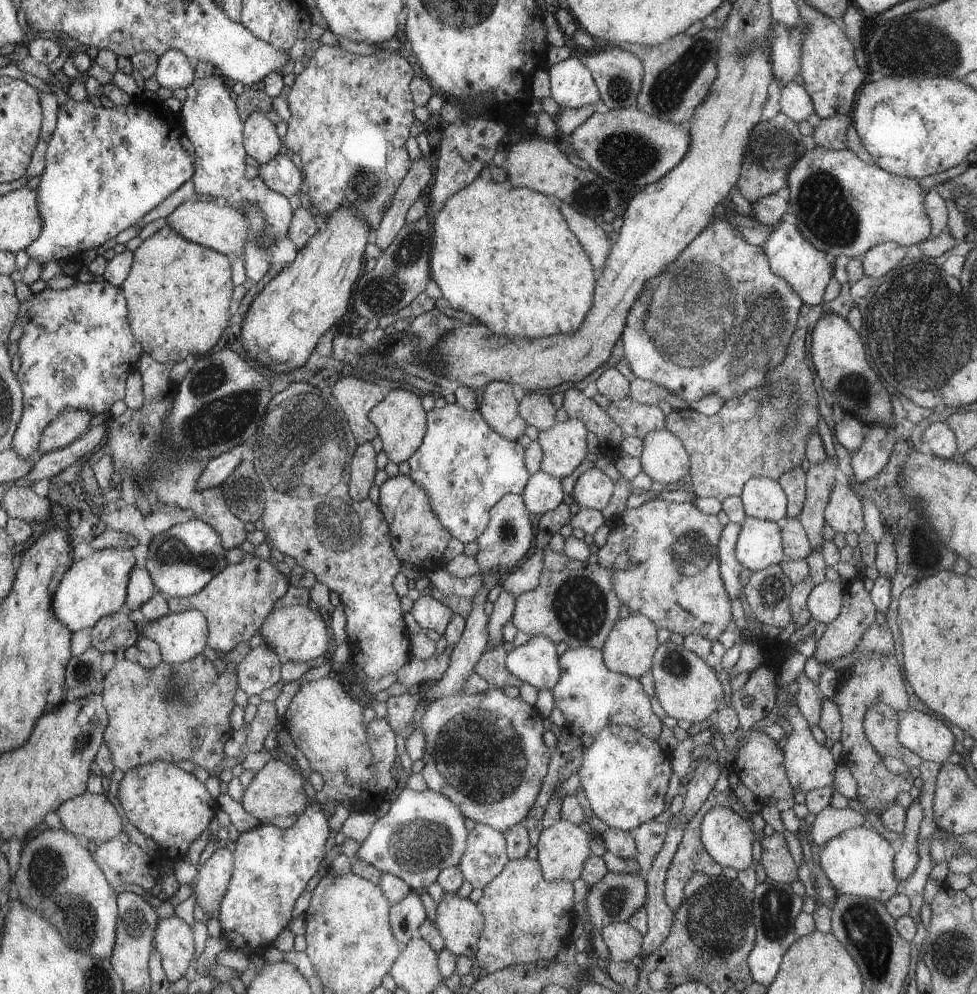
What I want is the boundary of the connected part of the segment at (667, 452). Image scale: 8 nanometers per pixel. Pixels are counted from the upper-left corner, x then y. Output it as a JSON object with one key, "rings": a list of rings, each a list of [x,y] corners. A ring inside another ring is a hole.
{"rings":[[[667,428],[648,432],[639,458],[643,471],[654,482],[664,485],[682,480],[692,468],[689,451],[681,439]]]}

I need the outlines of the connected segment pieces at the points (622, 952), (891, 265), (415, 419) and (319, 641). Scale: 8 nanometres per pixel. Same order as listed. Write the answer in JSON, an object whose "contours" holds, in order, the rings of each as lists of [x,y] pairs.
{"contours":[[[[627,921],[610,923],[601,930],[601,935],[609,948],[610,958],[615,963],[631,962],[642,950],[642,933]]],[[[882,243],[860,256],[866,275],[882,278],[906,259],[908,247],[896,243]]],[[[390,390],[390,394],[373,408],[369,418],[374,418],[374,426],[378,426],[380,431],[383,450],[394,464],[408,461],[422,444],[426,432],[426,412],[420,406],[420,396],[410,390]]],[[[284,605],[274,608],[259,632],[264,644],[276,653],[282,665],[290,661],[308,663],[312,659],[322,656],[330,644],[328,628],[326,628],[322,616],[314,610],[310,610],[308,605]]]]}

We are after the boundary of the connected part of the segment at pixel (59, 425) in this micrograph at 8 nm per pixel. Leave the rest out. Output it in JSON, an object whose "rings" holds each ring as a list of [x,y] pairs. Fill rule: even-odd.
{"rings":[[[68,409],[58,414],[41,434],[41,454],[63,449],[85,435],[93,414],[87,410]]]}

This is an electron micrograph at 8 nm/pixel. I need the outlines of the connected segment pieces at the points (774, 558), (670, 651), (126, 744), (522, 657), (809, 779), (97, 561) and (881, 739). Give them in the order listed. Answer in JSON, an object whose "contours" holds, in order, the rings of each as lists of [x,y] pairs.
{"contours":[[[[746,517],[737,538],[737,558],[752,571],[784,561],[784,537],[779,522]]],[[[672,641],[662,644],[653,658],[651,669],[655,682],[655,696],[660,701],[664,712],[676,720],[683,718],[688,722],[699,723],[710,719],[724,702],[724,688],[716,678],[714,670],[706,666],[702,657],[693,651],[686,650],[683,645]]],[[[200,653],[188,662],[171,665],[160,663],[156,668],[143,667],[123,655],[118,655],[113,668],[104,675],[102,688],[98,695],[108,711],[108,724],[105,726],[105,744],[112,753],[115,766],[126,772],[137,766],[147,765],[154,761],[176,762],[188,760],[196,766],[202,766],[210,775],[218,774],[223,768],[220,762],[224,760],[224,744],[228,744],[230,734],[230,712],[234,706],[234,690],[236,690],[236,674],[226,672],[218,674],[212,666],[212,661],[206,660]]],[[[546,635],[533,636],[525,645],[508,646],[506,668],[538,691],[551,690],[561,680],[556,644]]],[[[794,681],[789,686],[780,689],[786,689],[791,694],[791,702],[784,716],[792,725],[793,731],[788,736],[786,747],[782,749],[785,753],[784,763],[789,781],[792,783],[794,790],[802,790],[804,793],[822,787],[832,787],[835,779],[836,760],[834,760],[834,756],[830,754],[828,748],[824,748],[824,745],[820,746],[812,738],[812,732],[810,732],[810,726],[808,726],[809,721],[800,712],[796,704],[797,683]]],[[[105,549],[97,551],[92,557],[78,560],[70,566],[68,573],[62,577],[58,585],[56,596],[53,598],[54,614],[58,620],[65,624],[73,633],[76,631],[90,630],[101,618],[117,613],[126,598],[126,586],[129,586],[129,578],[132,570],[136,568],[136,560],[129,549]]],[[[880,703],[872,705],[866,711],[862,728],[870,744],[882,758],[900,758],[904,764],[912,768],[919,768],[922,764],[923,760],[917,754],[900,744],[898,713],[890,706]]]]}

